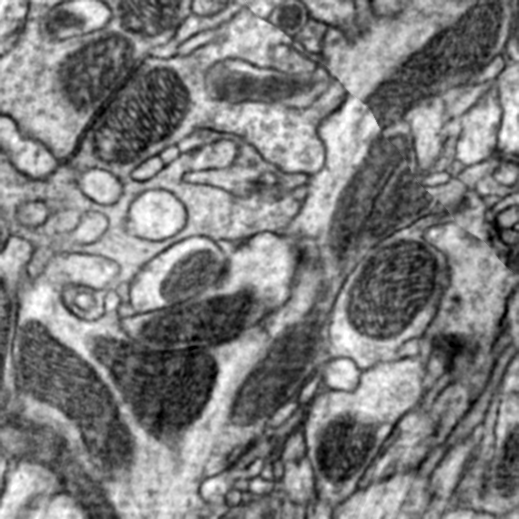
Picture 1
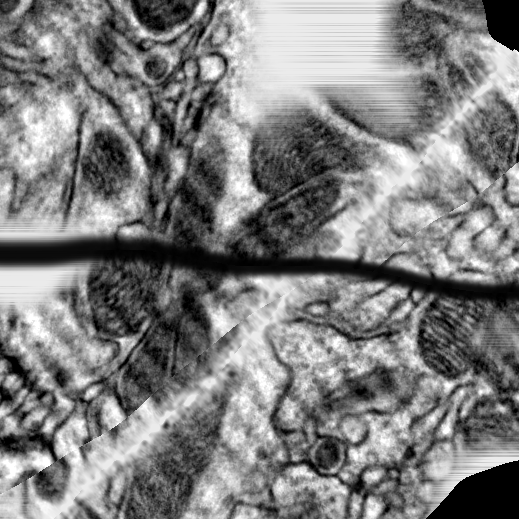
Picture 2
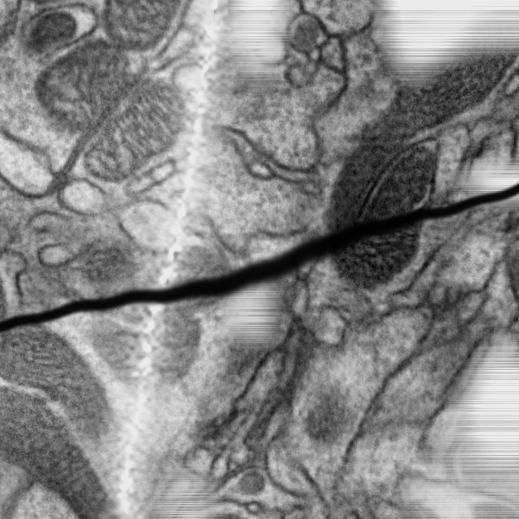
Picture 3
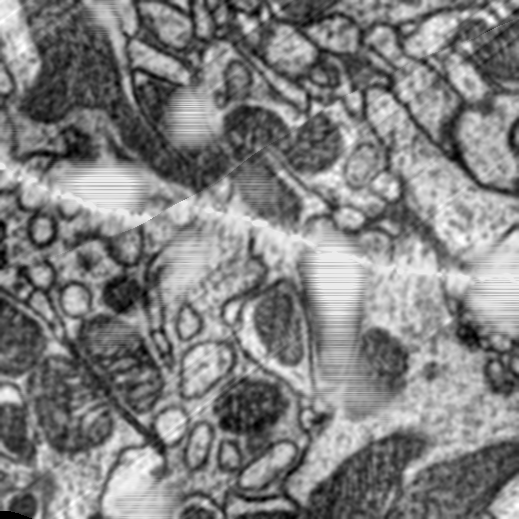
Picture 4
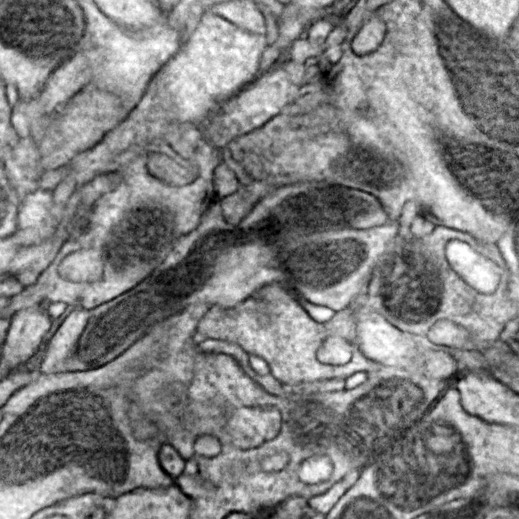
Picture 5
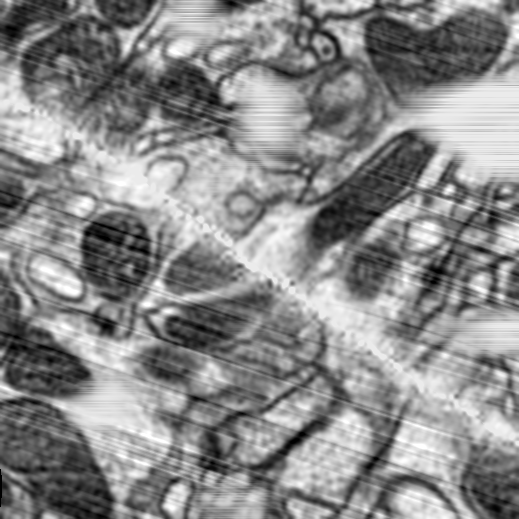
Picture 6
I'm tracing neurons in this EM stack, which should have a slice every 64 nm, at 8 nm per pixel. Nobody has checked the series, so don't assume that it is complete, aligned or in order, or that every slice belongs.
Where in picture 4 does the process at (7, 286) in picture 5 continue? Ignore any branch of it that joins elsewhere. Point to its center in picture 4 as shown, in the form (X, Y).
(224, 13)

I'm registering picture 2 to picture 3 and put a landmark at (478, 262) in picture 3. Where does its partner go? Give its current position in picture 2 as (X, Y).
(29, 310)

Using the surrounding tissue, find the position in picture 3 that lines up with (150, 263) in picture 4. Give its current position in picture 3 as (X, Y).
(235, 131)

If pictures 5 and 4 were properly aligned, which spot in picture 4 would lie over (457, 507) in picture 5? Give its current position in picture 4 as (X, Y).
(28, 435)

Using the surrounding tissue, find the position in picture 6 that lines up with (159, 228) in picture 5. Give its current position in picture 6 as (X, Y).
(352, 278)

